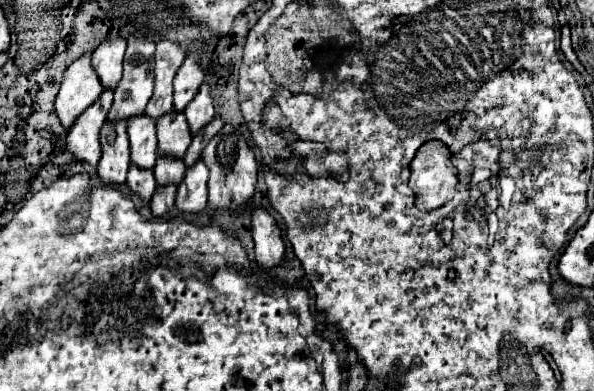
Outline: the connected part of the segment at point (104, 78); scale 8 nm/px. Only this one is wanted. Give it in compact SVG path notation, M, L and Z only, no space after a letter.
M117 36L117 38L107 38L95 52L93 52L93 68L101 78L101 84L105 88L115 88L119 82L119 76L123 72L123 54L125 54L127 40Z

